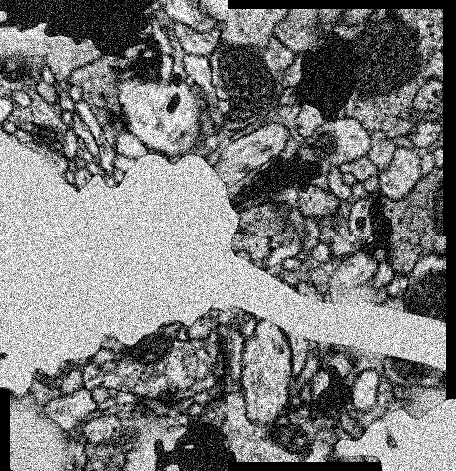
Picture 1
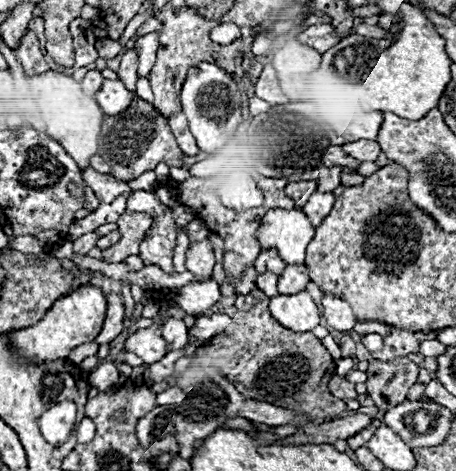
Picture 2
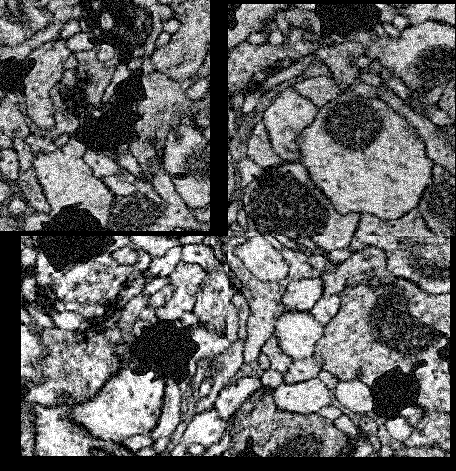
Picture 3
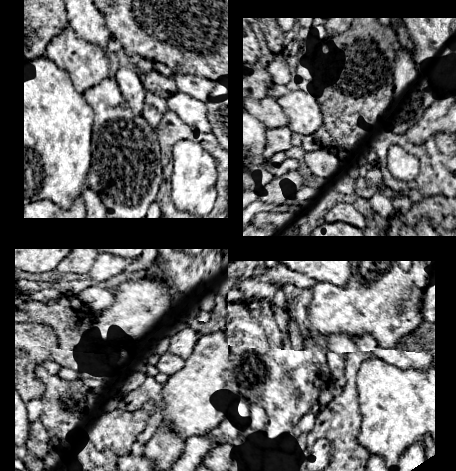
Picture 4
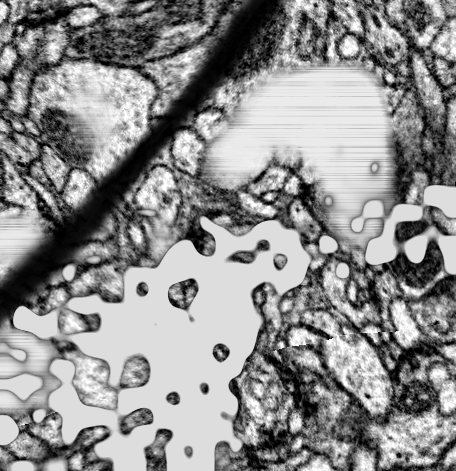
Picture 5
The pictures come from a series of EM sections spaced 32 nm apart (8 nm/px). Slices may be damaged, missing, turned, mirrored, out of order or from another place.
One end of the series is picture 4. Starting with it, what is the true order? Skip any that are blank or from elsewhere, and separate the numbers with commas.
4, 1, 5, 3, 2

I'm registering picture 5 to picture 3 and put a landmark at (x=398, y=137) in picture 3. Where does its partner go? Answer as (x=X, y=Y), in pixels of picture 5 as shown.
(x=53, y=91)

